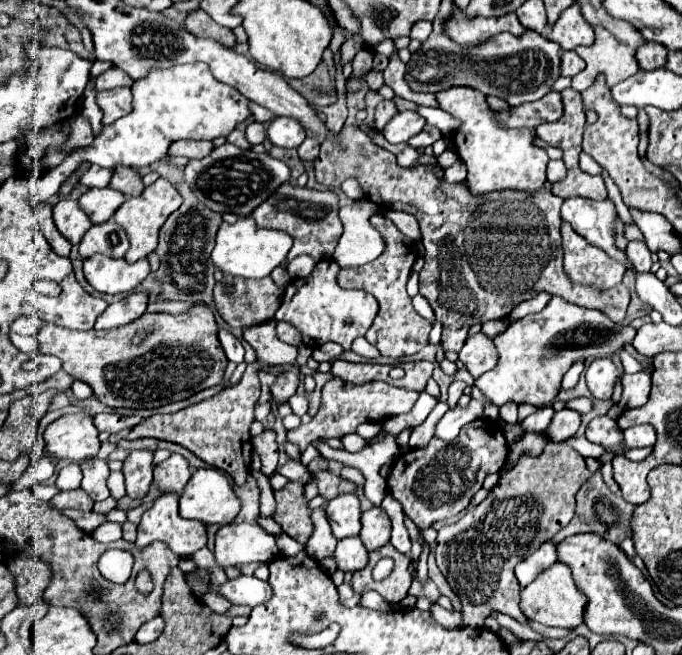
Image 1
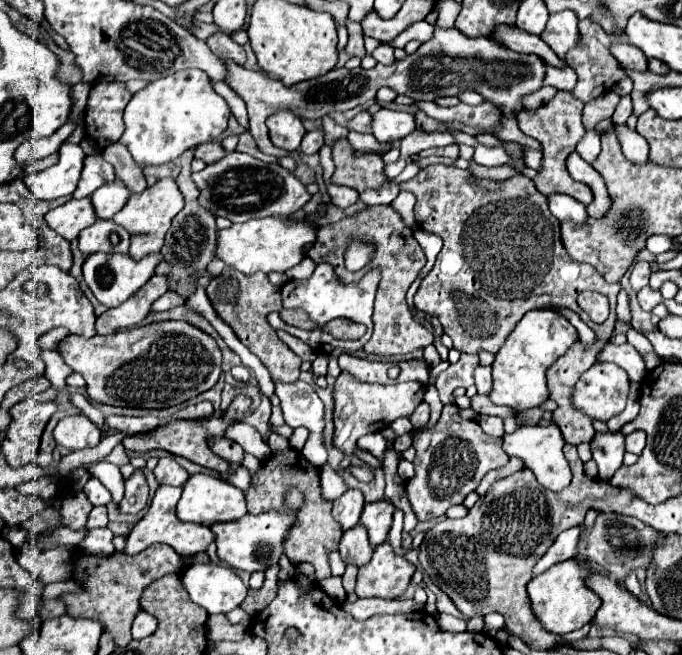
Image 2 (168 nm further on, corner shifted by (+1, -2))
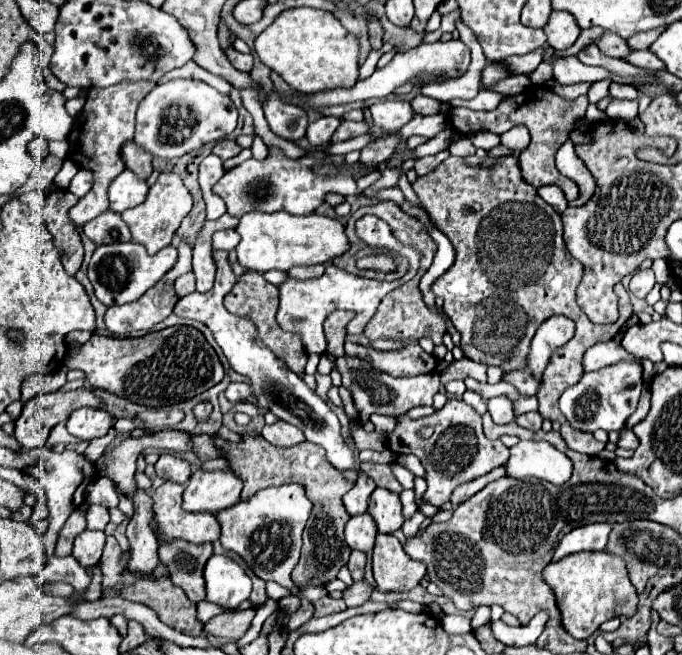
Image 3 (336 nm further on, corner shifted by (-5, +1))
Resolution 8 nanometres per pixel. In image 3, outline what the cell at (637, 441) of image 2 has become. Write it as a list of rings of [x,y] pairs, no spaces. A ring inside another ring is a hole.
[[[622,430],[620,440],[618,440],[618,448],[628,448],[628,450],[636,450],[638,448],[638,438],[632,430]]]

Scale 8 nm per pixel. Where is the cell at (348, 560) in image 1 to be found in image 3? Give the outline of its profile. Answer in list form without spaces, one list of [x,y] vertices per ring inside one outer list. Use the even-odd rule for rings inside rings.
[[[358,514],[352,516],[346,524],[346,542],[352,550],[360,550],[360,552],[370,552],[374,546],[374,538],[376,538],[378,530],[376,530],[376,522],[370,514]]]

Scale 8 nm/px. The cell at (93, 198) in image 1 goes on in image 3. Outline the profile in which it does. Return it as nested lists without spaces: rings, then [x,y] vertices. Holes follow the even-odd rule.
[[[124,170],[118,178],[112,180],[112,184],[108,188],[110,210],[120,214],[128,208],[142,204],[146,200],[148,190],[150,190],[150,186],[146,184],[146,180],[140,180],[134,172]]]

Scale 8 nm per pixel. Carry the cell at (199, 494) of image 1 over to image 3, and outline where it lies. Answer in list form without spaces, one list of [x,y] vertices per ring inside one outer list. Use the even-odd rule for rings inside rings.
[[[198,468],[192,476],[190,482],[184,490],[184,504],[182,508],[188,512],[220,512],[224,508],[230,508],[240,502],[240,492],[242,492],[242,480],[232,472],[232,470],[202,470]]]

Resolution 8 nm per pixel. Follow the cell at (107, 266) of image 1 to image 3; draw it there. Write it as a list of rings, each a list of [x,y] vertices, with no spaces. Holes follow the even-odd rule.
[[[118,242],[118,244],[106,244],[98,246],[94,250],[94,256],[88,266],[88,278],[94,286],[96,298],[106,304],[126,304],[138,300],[148,288],[152,288],[168,270],[174,268],[178,260],[178,252],[172,246],[162,248],[156,254],[148,254],[142,244],[136,242]]]

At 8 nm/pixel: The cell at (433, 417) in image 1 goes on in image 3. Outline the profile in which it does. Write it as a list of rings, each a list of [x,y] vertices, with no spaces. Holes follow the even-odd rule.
[[[407,454],[407,455],[398,455],[397,456],[397,463],[401,464],[405,468],[407,468],[409,471],[411,471],[415,476],[422,477],[425,479],[425,469],[422,466],[422,463],[420,460],[414,456],[413,454]]]

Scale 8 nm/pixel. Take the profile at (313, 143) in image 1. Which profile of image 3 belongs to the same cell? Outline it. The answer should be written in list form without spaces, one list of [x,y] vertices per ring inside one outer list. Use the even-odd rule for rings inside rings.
[[[326,116],[310,122],[308,128],[306,128],[306,138],[308,138],[308,142],[310,142],[314,148],[322,148],[322,146],[330,144],[330,136],[332,136],[334,130],[338,128],[338,124],[340,124],[338,118],[326,118]]]

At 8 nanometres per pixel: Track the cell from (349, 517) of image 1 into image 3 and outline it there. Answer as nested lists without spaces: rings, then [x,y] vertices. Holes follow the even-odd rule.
[[[358,472],[358,480],[356,480],[354,488],[344,494],[346,512],[348,512],[350,516],[364,514],[364,512],[368,510],[368,498],[370,498],[370,494],[374,492],[374,488],[376,488],[374,480],[372,480],[368,474]]]

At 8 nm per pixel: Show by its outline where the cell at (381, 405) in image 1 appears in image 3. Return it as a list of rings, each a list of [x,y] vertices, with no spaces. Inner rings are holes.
[[[352,356],[336,358],[336,370],[342,376],[342,386],[352,392],[352,398],[360,412],[362,422],[368,422],[368,416],[376,412],[388,414],[388,416],[400,416],[414,406],[432,406],[432,396],[438,392],[438,386],[440,386],[440,376],[436,372],[430,372],[424,376],[394,378],[390,374],[376,370],[368,360],[352,358]]]

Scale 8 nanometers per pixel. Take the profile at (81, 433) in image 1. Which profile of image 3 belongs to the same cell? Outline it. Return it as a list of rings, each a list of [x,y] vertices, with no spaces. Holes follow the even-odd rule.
[[[76,408],[72,410],[66,422],[68,432],[80,440],[106,436],[112,426],[114,426],[114,416],[100,408]]]

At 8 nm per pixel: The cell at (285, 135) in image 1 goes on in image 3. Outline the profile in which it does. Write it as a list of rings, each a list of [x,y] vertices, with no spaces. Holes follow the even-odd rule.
[[[270,92],[262,100],[264,116],[270,124],[270,130],[282,138],[288,138],[292,142],[300,140],[306,134],[306,110],[302,106],[284,102],[276,92]]]

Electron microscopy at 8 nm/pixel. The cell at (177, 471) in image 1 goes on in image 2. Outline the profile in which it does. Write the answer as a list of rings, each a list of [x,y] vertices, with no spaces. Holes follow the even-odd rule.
[[[172,457],[160,459],[154,469],[154,475],[160,485],[176,485],[176,487],[182,487],[184,481],[190,477],[188,471],[184,467],[180,467]]]

